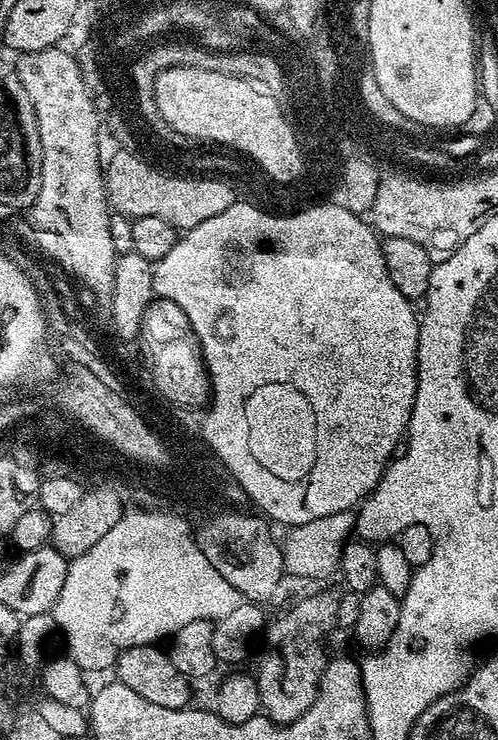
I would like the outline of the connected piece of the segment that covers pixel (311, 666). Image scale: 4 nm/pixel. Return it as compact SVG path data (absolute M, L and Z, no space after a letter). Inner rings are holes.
M319 591L305 595L290 610L269 623L262 637L264 653L260 656L260 665L254 669L254 675L260 691L260 706L267 719L278 724L288 724L303 719L320 687L320 679L330 659L324 653L324 643L328 635L338 626L337 593Z

